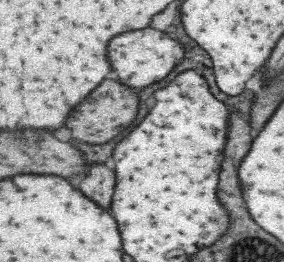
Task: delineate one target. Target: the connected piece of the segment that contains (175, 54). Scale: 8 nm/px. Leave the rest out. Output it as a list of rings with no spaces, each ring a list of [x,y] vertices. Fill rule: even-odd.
[[[145,28],[145,30],[121,34],[121,38],[115,38],[109,48],[109,58],[121,82],[125,82],[127,86],[135,86],[135,88],[151,86],[167,78],[175,70],[177,64],[185,58],[185,54],[187,50],[179,40],[171,38],[167,32],[161,32],[157,28]]]

